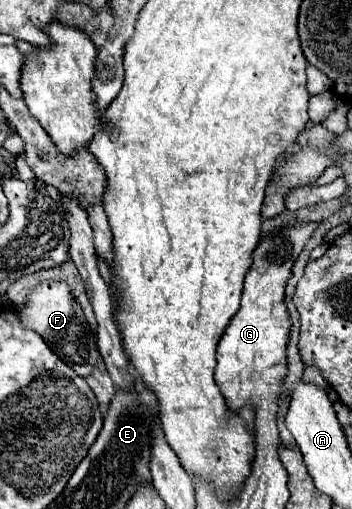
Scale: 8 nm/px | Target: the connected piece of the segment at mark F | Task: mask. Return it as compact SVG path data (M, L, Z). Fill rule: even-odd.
M45 281L37 285L29 295L29 301L25 303L25 309L21 313L21 325L25 329L37 331L45 339L45 343L83 379L89 377L93 367L101 361L101 355L97 353L95 335L65 283Z

